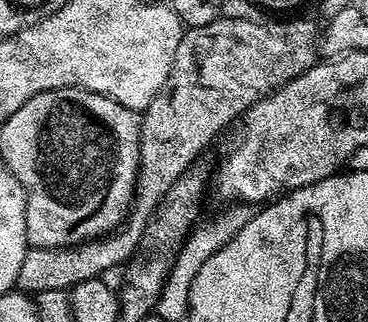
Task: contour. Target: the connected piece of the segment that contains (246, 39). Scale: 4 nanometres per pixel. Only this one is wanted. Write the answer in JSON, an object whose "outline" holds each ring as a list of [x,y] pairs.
{"outline":[[[219,16],[218,20],[208,23],[204,27],[196,27],[195,29],[187,28],[180,39],[180,47],[176,47],[176,59],[172,63],[172,71],[168,75],[168,79],[164,83],[164,87],[156,95],[156,99],[152,99],[150,106],[141,114],[142,130],[140,131],[140,151],[138,152],[138,160],[136,168],[138,174],[135,179],[134,198],[130,203],[129,212],[126,214],[124,224],[110,232],[105,236],[97,237],[94,240],[88,240],[81,243],[71,244],[69,247],[60,249],[49,249],[48,247],[30,247],[27,248],[26,258],[20,267],[18,275],[17,288],[27,295],[36,295],[40,291],[56,291],[64,289],[69,291],[76,283],[84,283],[84,279],[92,279],[93,277],[102,277],[106,275],[109,269],[125,266],[139,252],[142,244],[142,233],[146,229],[152,215],[156,211],[156,207],[164,199],[164,195],[168,195],[168,191],[172,187],[172,183],[176,183],[179,177],[187,172],[186,167],[210,144],[213,143],[214,137],[218,137],[230,124],[233,126],[245,114],[246,110],[252,108],[260,99],[264,99],[270,93],[276,92],[282,85],[287,85],[292,79],[296,79],[304,71],[308,71],[320,57],[320,25],[314,21],[269,21],[263,19],[260,21],[249,21],[248,19],[228,19]]]}

